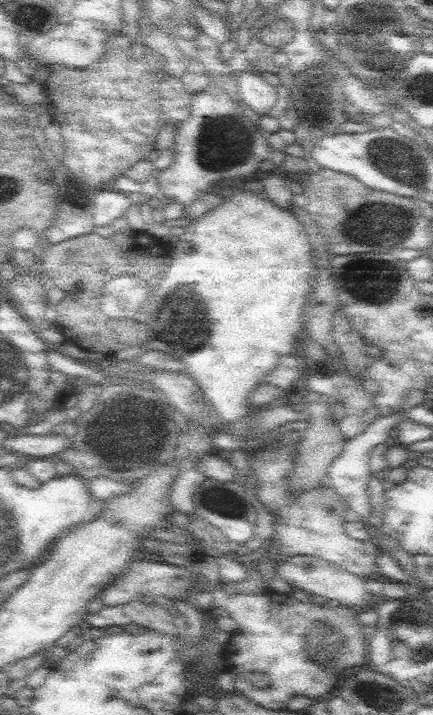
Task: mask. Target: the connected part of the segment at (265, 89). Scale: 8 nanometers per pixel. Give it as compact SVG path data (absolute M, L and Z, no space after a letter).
M246 70L238 73L238 90L245 106L260 116L273 112L278 92L260 72Z

